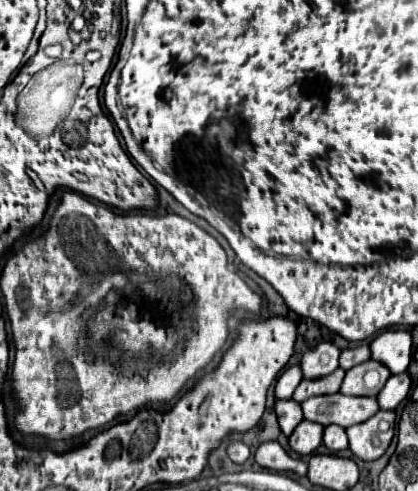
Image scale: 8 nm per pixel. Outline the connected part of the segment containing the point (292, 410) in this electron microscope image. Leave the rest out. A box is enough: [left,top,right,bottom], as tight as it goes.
[274,400,302,436]

